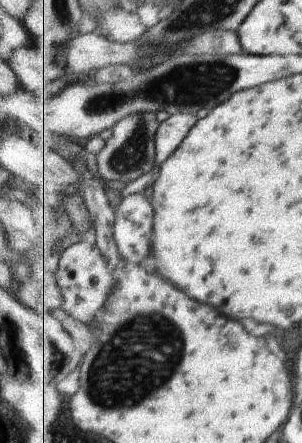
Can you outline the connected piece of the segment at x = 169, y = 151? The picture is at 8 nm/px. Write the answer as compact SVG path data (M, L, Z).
M189 113L170 115L161 124L156 134L157 158L156 165L162 165L170 159L181 143L190 134L197 122L197 116Z

